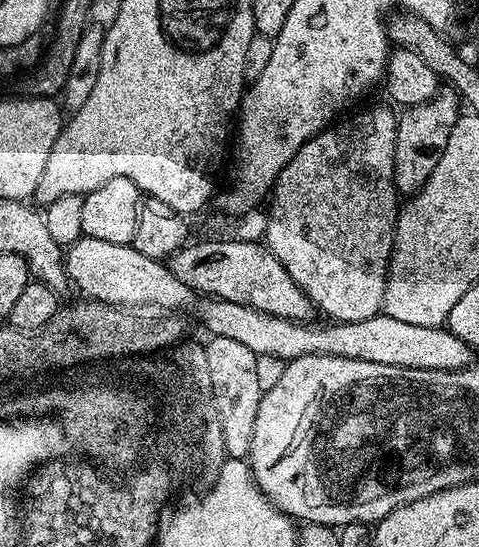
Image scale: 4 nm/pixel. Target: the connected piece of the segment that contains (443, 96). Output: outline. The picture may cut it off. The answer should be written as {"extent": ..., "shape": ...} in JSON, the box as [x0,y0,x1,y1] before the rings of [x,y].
{"extent":[394,86,460,198],"shape":[[[450,86],[439,87],[438,93],[423,104],[411,104],[406,113],[398,116],[396,130],[396,150],[394,151],[394,186],[403,197],[409,198],[418,192],[432,178],[444,146],[448,146],[448,134],[456,126],[460,115],[460,97]]]}

